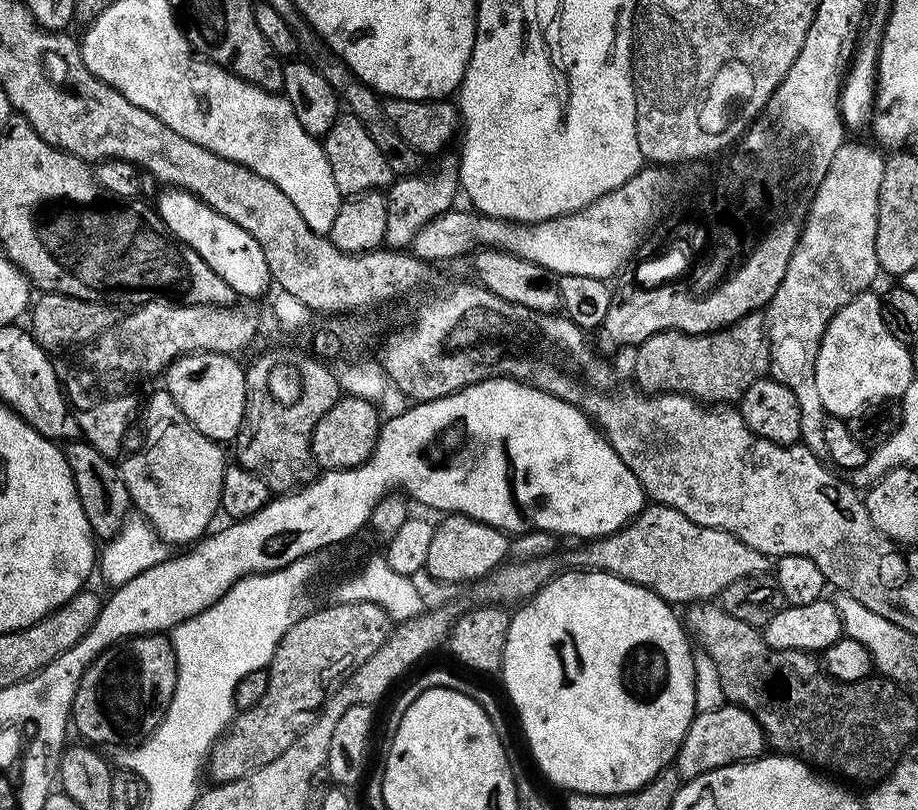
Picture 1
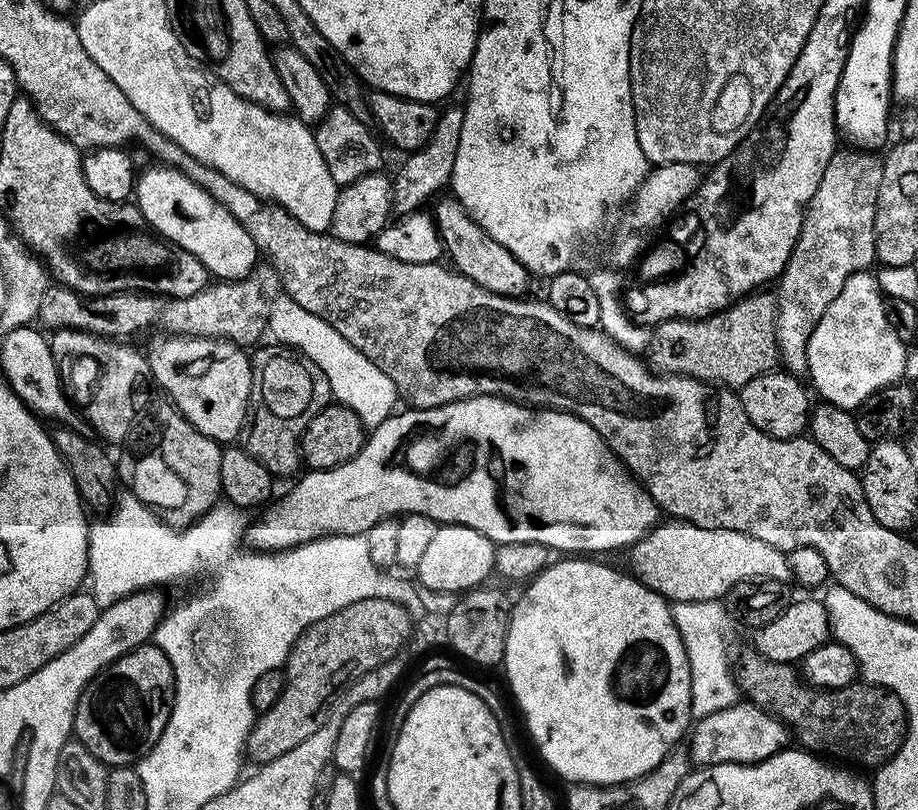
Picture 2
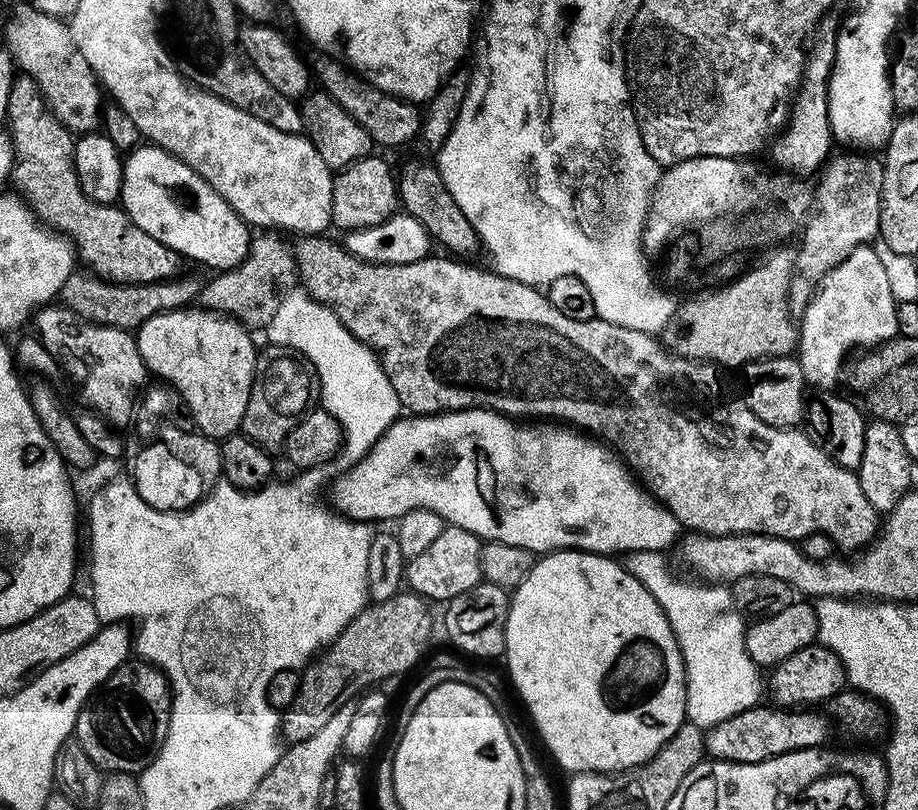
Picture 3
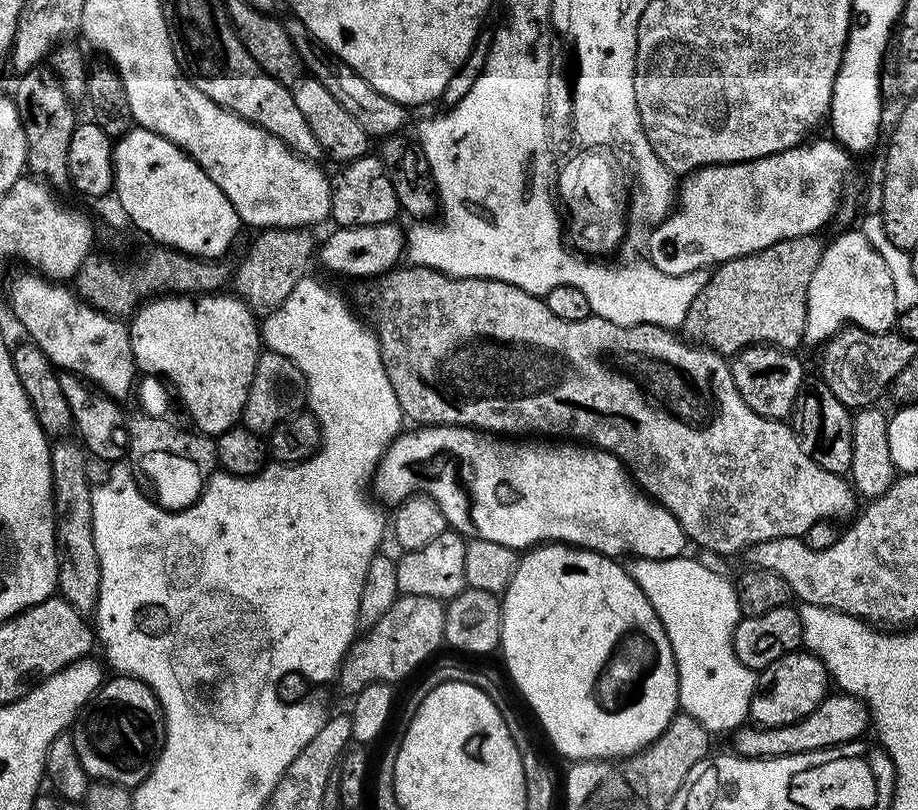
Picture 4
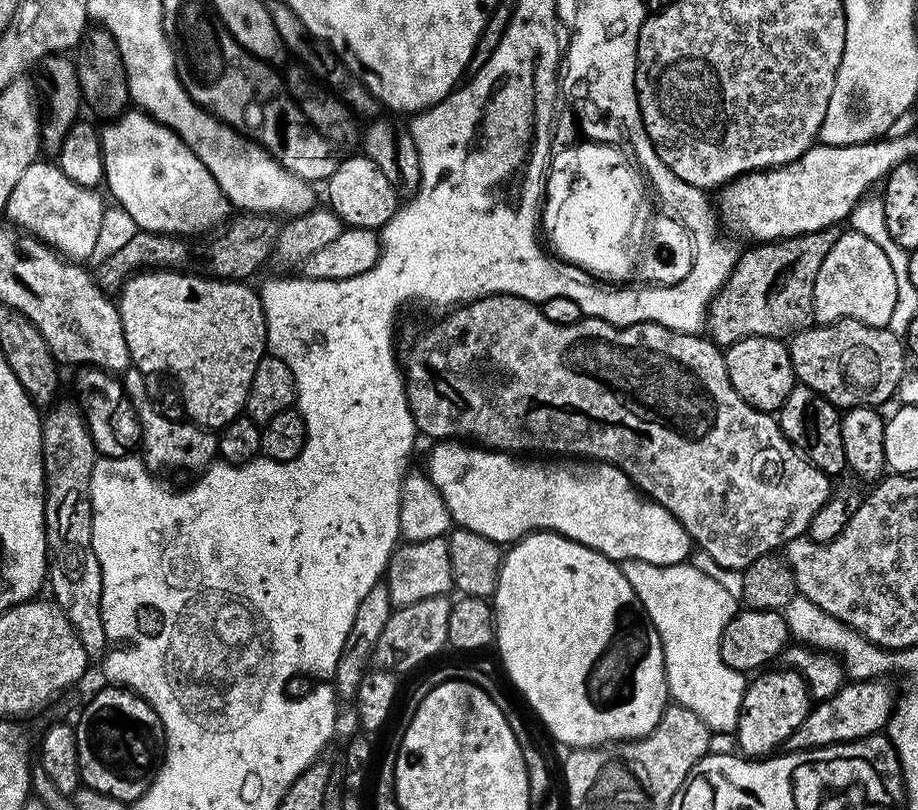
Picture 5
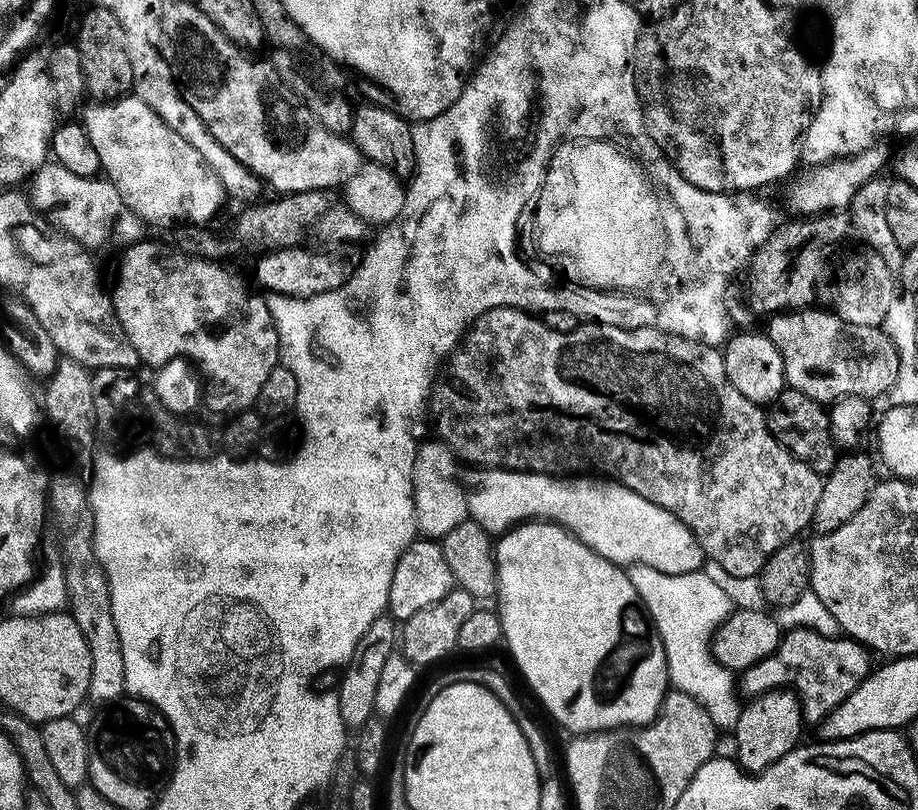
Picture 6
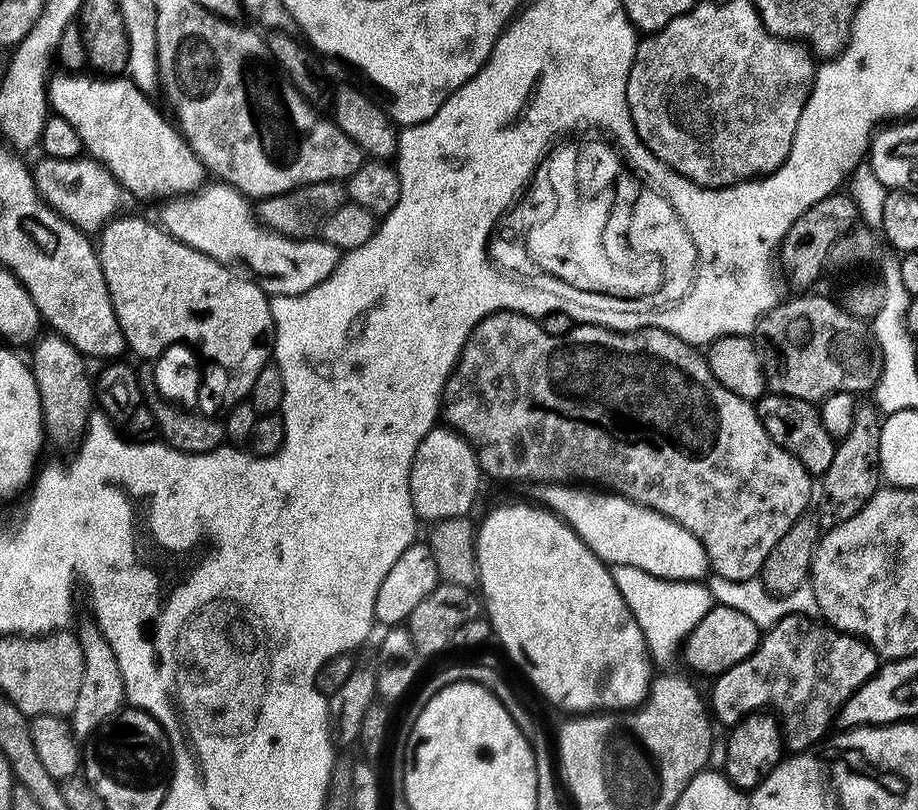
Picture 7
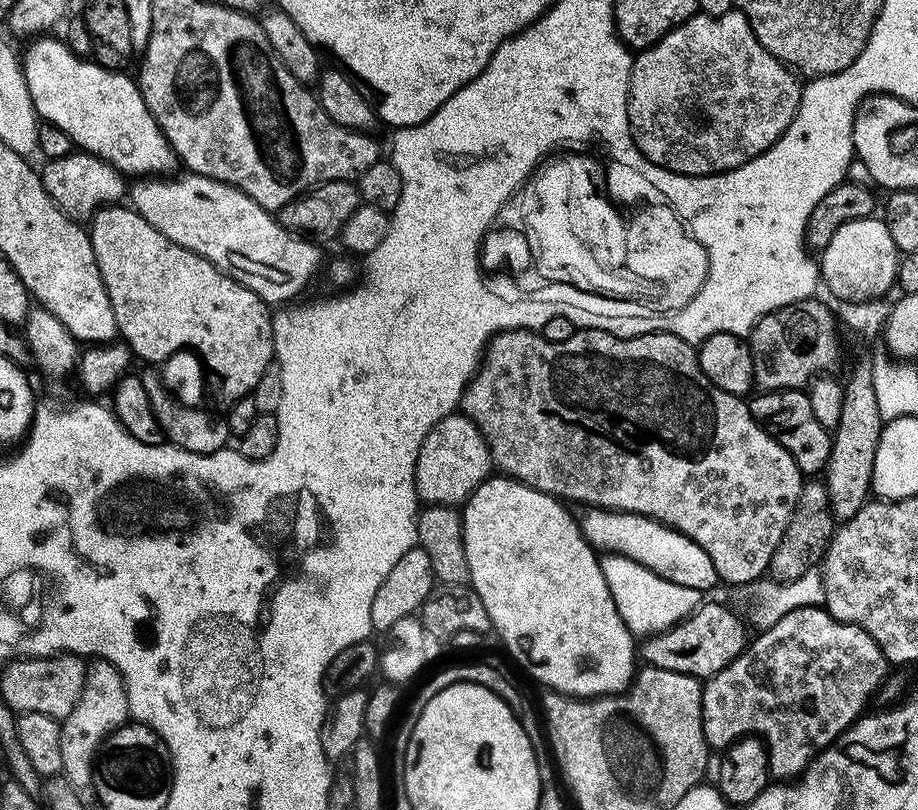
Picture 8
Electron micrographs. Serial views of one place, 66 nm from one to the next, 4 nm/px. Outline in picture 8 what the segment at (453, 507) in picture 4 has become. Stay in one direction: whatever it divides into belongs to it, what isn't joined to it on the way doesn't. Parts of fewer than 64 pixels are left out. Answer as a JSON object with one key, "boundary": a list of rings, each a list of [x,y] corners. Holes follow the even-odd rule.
{"boundary":[[[592,508],[585,512],[588,513],[584,520],[582,516],[584,539],[601,553],[626,556],[654,574],[664,576],[678,586],[698,590],[701,594],[721,583],[720,575],[714,570],[714,562],[710,562],[710,554],[706,554],[698,542],[686,538],[686,534],[638,512],[613,512],[606,508]]]}

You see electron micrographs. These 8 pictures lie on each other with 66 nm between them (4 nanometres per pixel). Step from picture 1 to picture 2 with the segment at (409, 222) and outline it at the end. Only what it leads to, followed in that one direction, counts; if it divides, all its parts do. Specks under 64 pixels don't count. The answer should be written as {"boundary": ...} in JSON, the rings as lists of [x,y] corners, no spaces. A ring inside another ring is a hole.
{"boundary":[[[458,103],[441,111],[436,118],[436,133],[418,151],[411,153],[408,160],[391,177],[392,203],[400,214],[413,214],[421,211],[424,203],[435,201],[451,185],[454,158],[458,154],[458,138],[462,138],[463,107]]]}

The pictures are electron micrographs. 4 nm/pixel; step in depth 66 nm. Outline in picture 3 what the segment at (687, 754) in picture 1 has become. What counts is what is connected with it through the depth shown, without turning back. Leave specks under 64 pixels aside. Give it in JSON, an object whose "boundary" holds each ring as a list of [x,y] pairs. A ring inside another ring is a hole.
{"boundary":[[[772,706],[764,707],[747,708],[742,710],[742,714],[734,714],[732,718],[726,718],[726,722],[718,722],[718,726],[707,729],[704,732],[707,755],[713,760],[731,760],[734,764],[757,764],[775,756],[785,756],[791,752],[827,745],[830,720],[825,713],[824,717],[820,710],[777,710]]]}

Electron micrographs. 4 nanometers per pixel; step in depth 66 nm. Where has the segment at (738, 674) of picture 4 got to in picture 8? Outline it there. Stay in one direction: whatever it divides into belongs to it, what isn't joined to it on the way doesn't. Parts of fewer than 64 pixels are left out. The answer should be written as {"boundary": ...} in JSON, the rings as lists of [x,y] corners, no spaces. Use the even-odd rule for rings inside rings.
{"boundary":[[[605,555],[600,565],[606,578],[606,586],[610,586],[614,606],[618,606],[618,614],[622,622],[626,622],[633,637],[647,638],[656,635],[657,632],[665,632],[684,617],[692,615],[702,603],[702,594],[698,590],[678,586],[626,556]]]}

